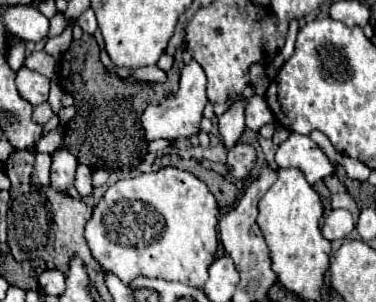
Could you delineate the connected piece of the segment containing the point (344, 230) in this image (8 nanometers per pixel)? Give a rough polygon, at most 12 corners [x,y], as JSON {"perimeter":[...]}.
{"perimeter":[[334,209],[324,219],[328,241],[346,239],[354,219],[346,209]]}

